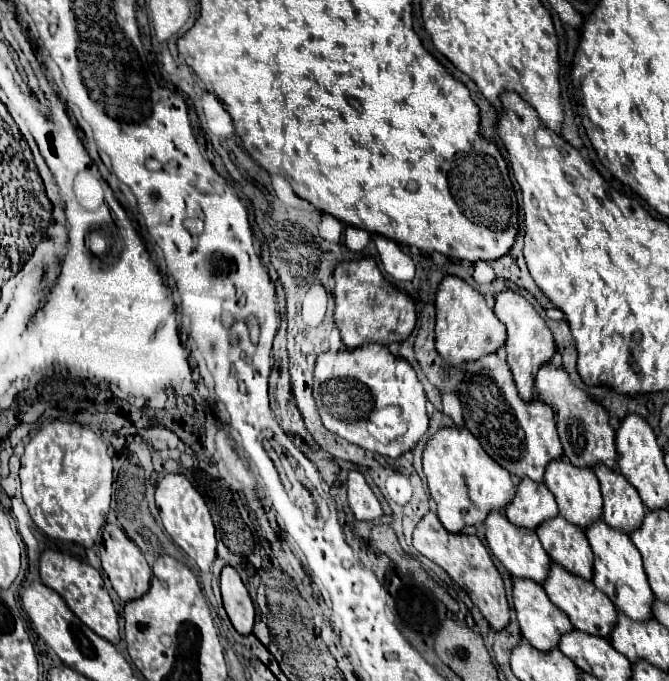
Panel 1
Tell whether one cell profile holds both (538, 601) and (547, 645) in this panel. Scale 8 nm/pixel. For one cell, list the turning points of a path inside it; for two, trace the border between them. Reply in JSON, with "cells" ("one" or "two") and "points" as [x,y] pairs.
{"cells":"one","points":[[541,616],[540,639]]}

